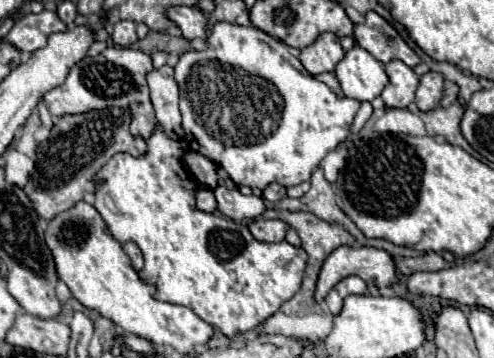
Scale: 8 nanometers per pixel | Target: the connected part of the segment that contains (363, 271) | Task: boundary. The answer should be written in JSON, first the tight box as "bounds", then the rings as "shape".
{"bounds":[315,246,395,302],"shape":[[[339,246],[325,258],[321,266],[315,286],[315,302],[321,302],[339,280],[351,274],[361,276],[365,282],[375,284],[377,288],[383,288],[395,282],[395,264],[391,254],[385,250],[369,246]]]}

